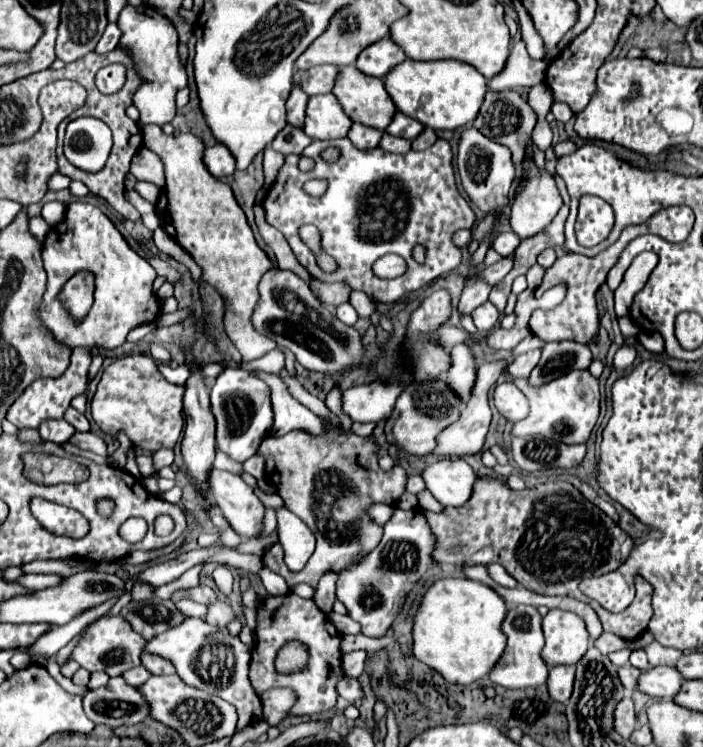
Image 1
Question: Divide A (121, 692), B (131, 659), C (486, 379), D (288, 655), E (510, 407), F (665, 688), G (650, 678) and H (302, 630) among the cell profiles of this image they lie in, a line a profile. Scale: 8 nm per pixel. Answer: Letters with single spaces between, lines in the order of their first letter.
A
B
C
D
E
F G
H

